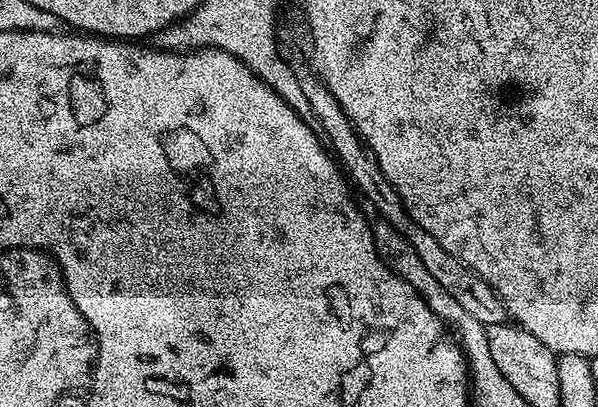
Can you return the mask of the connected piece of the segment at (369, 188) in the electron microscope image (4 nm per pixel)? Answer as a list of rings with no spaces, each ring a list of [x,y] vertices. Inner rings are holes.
[[[308,68],[297,69],[296,75],[302,86],[302,93],[306,96],[306,104],[310,104],[310,115],[313,119],[316,118],[315,125],[319,133],[326,139],[329,151],[334,155],[349,183],[358,191],[359,197],[361,199],[364,197],[380,213],[379,217],[389,222],[401,234],[408,246],[414,248],[414,252],[418,252],[418,260],[422,260],[422,265],[428,269],[430,276],[434,276],[434,280],[438,280],[438,284],[442,284],[442,288],[446,288],[446,292],[450,292],[450,296],[454,296],[454,300],[458,300],[458,304],[462,304],[463,310],[470,312],[474,320],[478,320],[486,328],[490,324],[509,321],[510,315],[504,307],[504,301],[496,295],[494,288],[490,288],[490,284],[486,284],[482,276],[478,276],[470,267],[462,264],[462,260],[450,256],[450,252],[446,252],[446,248],[442,248],[442,244],[438,244],[438,240],[434,240],[434,236],[430,236],[426,228],[422,228],[408,215],[394,184],[386,180],[386,172],[382,172],[374,152],[361,138],[354,124],[346,116],[346,112],[342,112],[338,100],[334,100],[334,96],[324,82]]]

